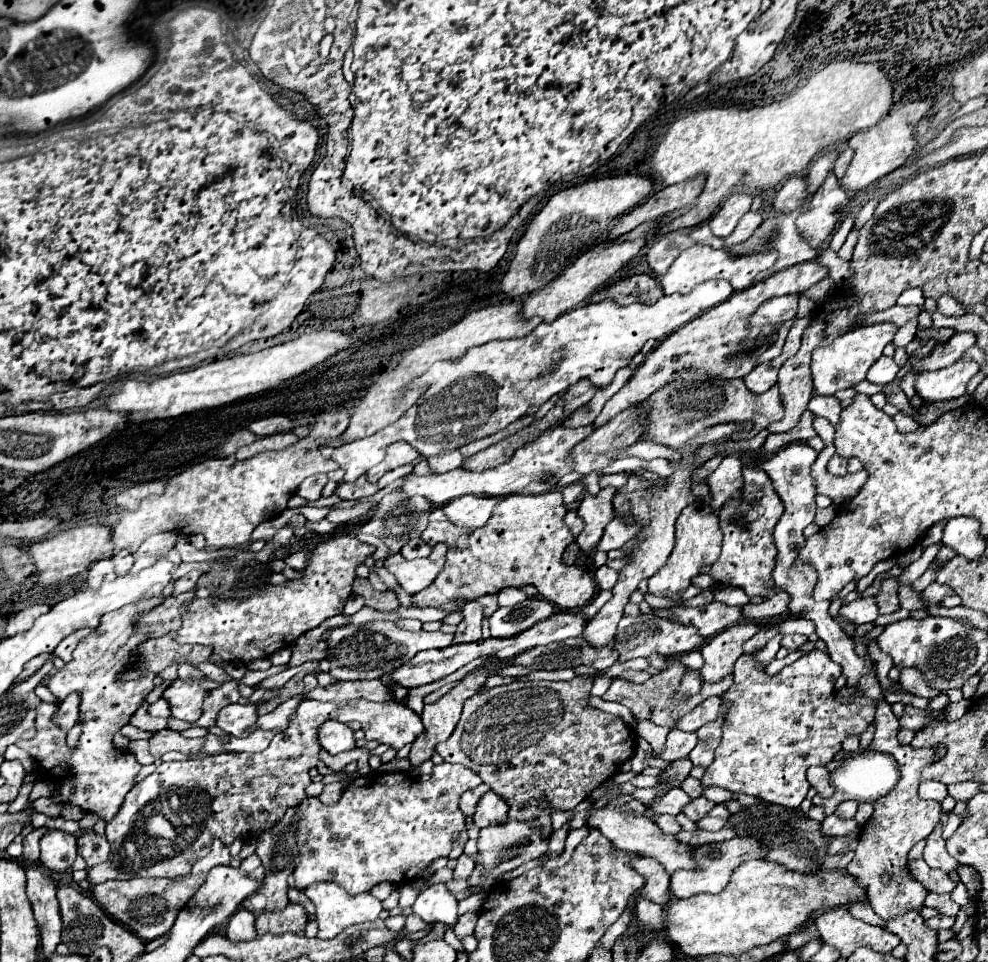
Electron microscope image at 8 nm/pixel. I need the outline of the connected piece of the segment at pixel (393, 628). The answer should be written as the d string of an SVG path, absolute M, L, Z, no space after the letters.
M373 621L363 625L347 625L339 627L329 637L329 651L327 659L331 661L331 675L341 681L357 681L357 679L379 679L381 675L387 675L395 671L395 667L401 667L407 663L407 659L413 659L423 649L433 647L447 647L453 643L453 635L435 631L405 631L397 627L393 621Z

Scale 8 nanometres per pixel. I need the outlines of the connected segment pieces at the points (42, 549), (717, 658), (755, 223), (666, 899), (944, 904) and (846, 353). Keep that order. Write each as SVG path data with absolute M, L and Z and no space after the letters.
M83 525L73 527L67 531L61 531L59 535L31 545L31 555L35 559L35 567L39 571L41 585L57 585L61 581L67 581L73 575L83 573L89 569L91 563L107 557L113 551L111 543L111 529L105 525Z
M737 623L719 635L709 637L703 647L703 669L701 669L701 679L703 681L721 681L723 677L733 673L733 663L737 661L739 655L743 655L743 643L749 641L759 627L755 623Z
M753 211L745 213L743 219L739 221L739 225L735 227L735 231L729 235L729 239L725 239L725 247L733 247L741 241L747 241L763 221L765 221L763 213L753 213Z
M631 855L631 861L633 861L635 871L645 875L645 879L647 879L647 883L641 889L641 897L667 907L671 903L667 871L655 859L645 859L645 857Z
M927 893L927 899L925 899L925 905L927 907L935 907L939 909L943 915L949 915L949 917L955 917L957 911L959 911L959 905L951 899L949 893Z
M877 323L869 327L859 327L857 331L849 331L837 337L829 347L821 347L813 351L811 371L813 371L813 391L817 395L835 395L837 391L853 387L865 379L869 367L883 355L883 347L893 341L897 331L895 323Z

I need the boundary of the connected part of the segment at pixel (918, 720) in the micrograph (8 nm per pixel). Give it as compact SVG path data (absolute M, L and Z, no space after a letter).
M905 705L905 711L903 715L899 717L899 723L901 727L905 729L923 729L923 721L925 721L925 715L927 715L927 709L921 711L921 709L915 709L913 705Z

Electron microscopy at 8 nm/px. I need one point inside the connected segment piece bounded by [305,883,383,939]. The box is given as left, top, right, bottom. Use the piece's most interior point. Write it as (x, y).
(336, 910)

